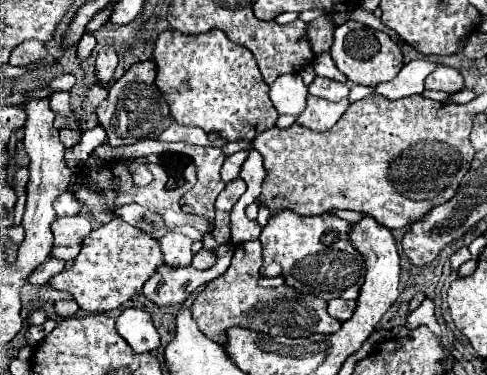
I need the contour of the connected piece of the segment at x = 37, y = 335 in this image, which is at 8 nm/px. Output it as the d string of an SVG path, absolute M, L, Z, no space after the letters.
M46 319L44 325L30 325L30 327L26 327L26 331L24 331L24 343L34 347L34 345L40 343L54 327L56 327L56 321L54 321L54 319Z

